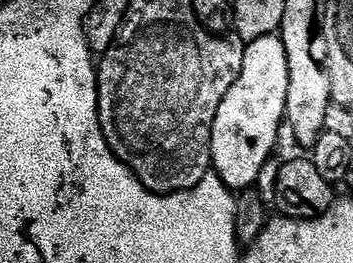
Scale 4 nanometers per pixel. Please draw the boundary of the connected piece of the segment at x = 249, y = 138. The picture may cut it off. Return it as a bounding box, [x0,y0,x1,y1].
[211,35,289,190]

